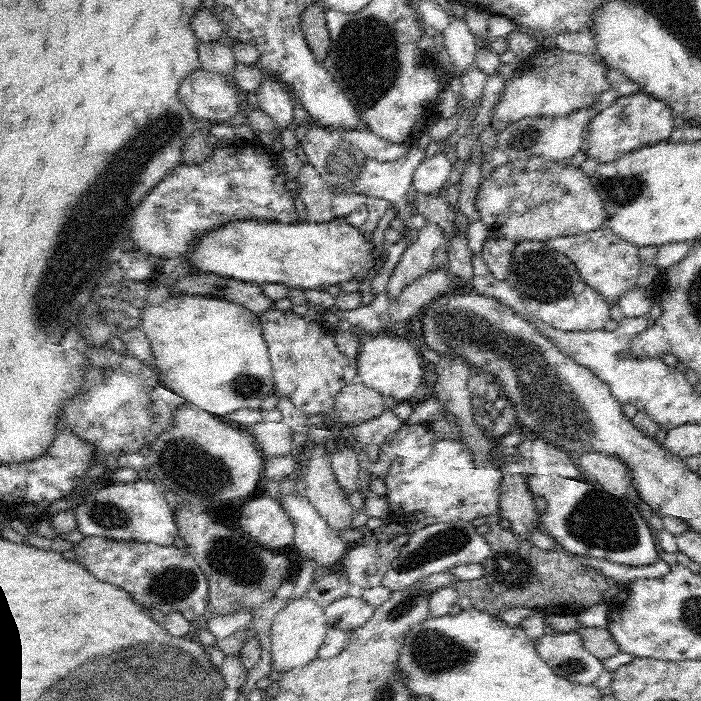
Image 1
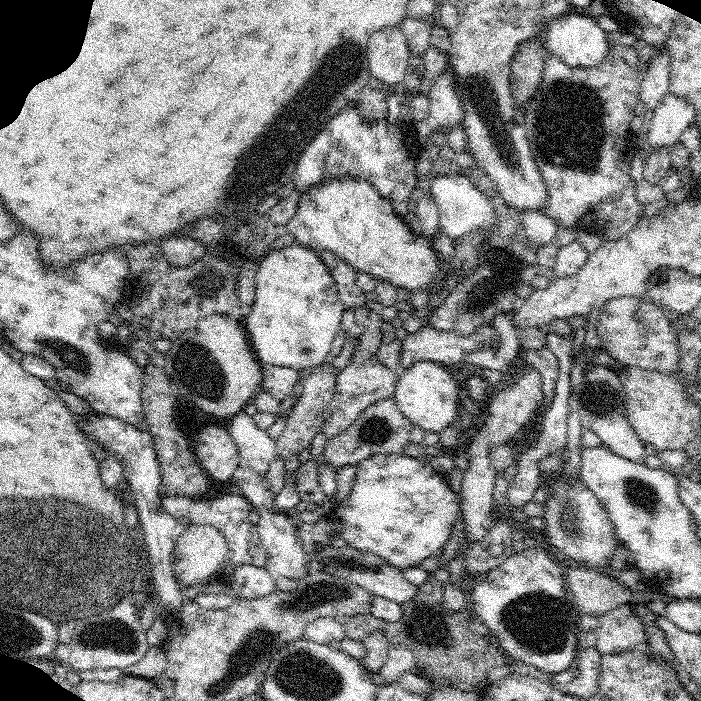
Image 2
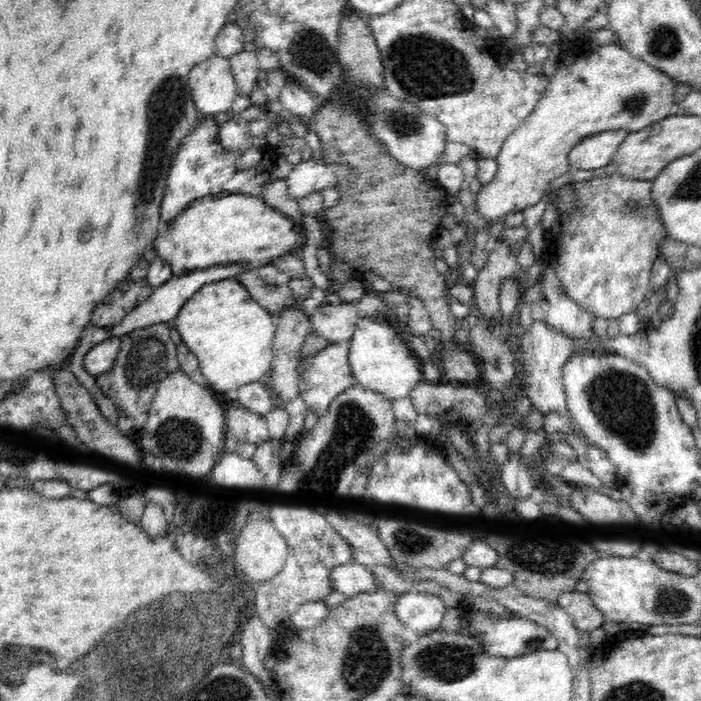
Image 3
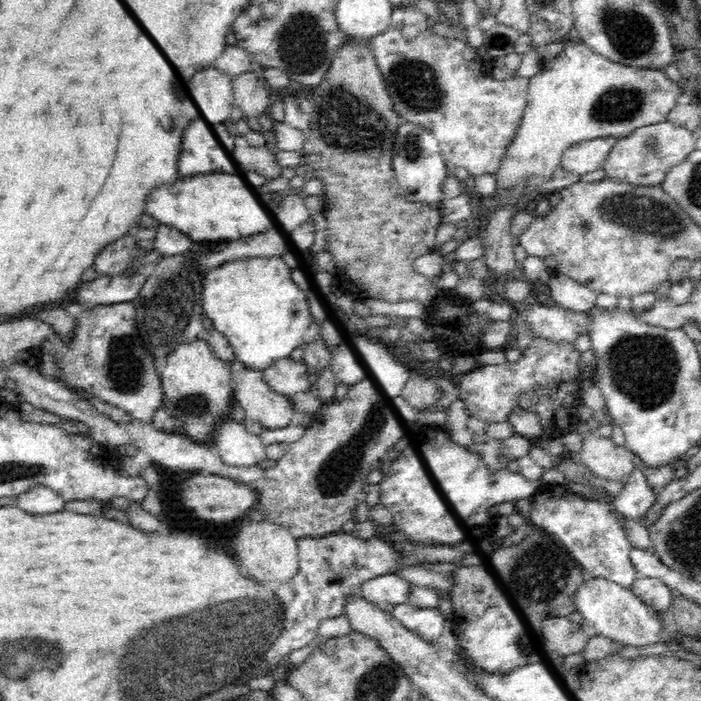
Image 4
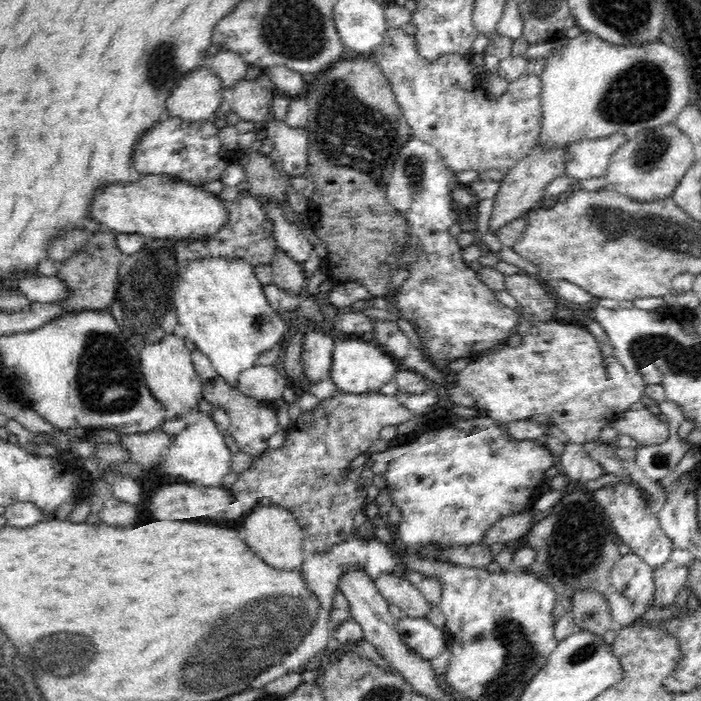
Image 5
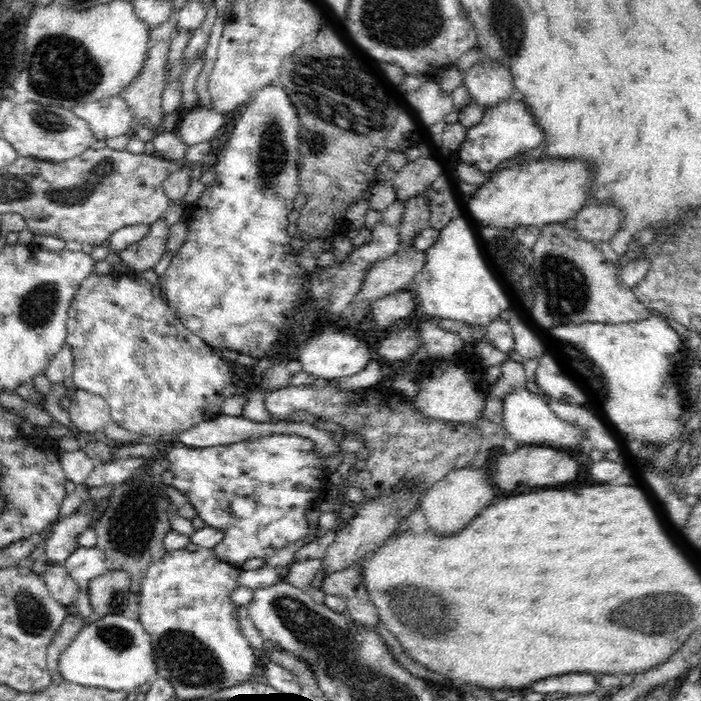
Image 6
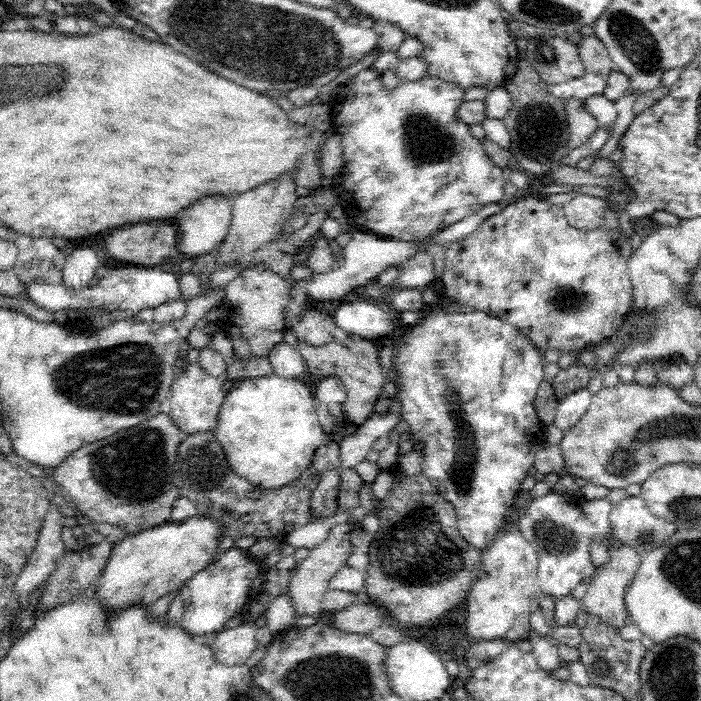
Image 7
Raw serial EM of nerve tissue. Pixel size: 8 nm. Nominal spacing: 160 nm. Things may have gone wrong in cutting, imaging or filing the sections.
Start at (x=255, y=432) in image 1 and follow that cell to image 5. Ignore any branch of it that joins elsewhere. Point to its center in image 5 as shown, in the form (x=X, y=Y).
(x=260, y=383)

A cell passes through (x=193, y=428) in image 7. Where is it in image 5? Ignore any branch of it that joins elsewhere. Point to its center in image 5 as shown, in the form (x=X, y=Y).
(x=168, y=372)

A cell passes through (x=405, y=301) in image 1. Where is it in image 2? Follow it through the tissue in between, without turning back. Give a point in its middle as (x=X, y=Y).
(x=448, y=349)

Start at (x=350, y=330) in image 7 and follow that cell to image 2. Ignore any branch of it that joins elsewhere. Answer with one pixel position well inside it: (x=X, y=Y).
(x=427, y=394)

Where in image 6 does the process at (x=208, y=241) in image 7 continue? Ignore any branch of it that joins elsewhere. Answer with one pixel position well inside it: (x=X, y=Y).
(x=453, y=501)

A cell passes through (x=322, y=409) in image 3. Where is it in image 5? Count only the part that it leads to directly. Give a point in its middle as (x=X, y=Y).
(x=318, y=356)

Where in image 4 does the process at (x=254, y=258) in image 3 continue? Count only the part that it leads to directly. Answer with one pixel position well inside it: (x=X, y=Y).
(x=212, y=207)

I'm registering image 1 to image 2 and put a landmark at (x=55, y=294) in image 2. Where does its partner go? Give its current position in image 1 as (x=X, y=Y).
(x=33, y=459)

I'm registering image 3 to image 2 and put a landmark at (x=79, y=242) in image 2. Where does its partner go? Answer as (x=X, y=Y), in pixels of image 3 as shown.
(x=26, y=402)

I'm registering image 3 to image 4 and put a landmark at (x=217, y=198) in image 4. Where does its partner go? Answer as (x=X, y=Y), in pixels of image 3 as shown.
(x=193, y=214)

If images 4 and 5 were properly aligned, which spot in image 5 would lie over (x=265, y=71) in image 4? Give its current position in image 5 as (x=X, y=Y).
(x=263, y=69)

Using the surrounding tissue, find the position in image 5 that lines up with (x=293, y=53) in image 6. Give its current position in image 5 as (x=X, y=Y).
(x=410, y=119)

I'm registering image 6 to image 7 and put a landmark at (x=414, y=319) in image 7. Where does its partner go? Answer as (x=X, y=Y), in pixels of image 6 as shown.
(x=281, y=361)

